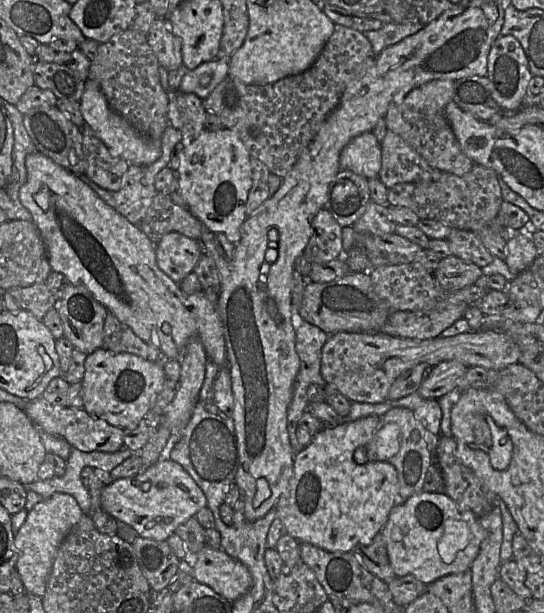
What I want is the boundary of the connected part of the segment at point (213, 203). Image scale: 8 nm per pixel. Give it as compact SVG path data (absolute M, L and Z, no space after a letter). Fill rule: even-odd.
M225 127L216 131L205 129L190 145L179 152L178 157L180 165L176 174L186 208L206 229L214 234L223 233L230 243L237 244L241 239L241 226L247 219L246 203L252 186L251 155L239 135Z

